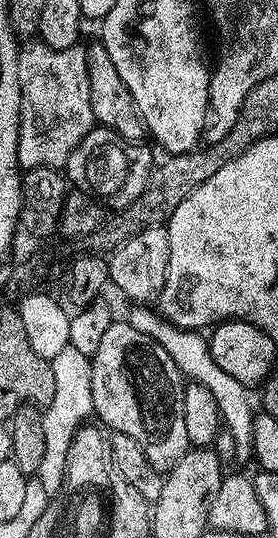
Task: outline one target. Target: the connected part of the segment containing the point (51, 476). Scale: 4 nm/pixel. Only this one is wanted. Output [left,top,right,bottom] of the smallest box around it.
[39,347,94,495]

